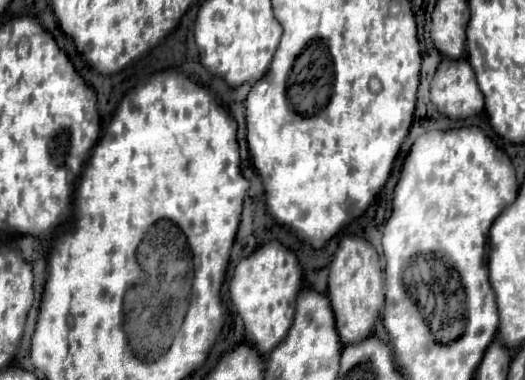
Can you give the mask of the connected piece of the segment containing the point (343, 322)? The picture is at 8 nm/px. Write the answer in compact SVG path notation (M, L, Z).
M344 237L332 257L328 277L328 299L334 309L336 329L344 345L366 339L384 305L384 275L376 249L364 237Z

